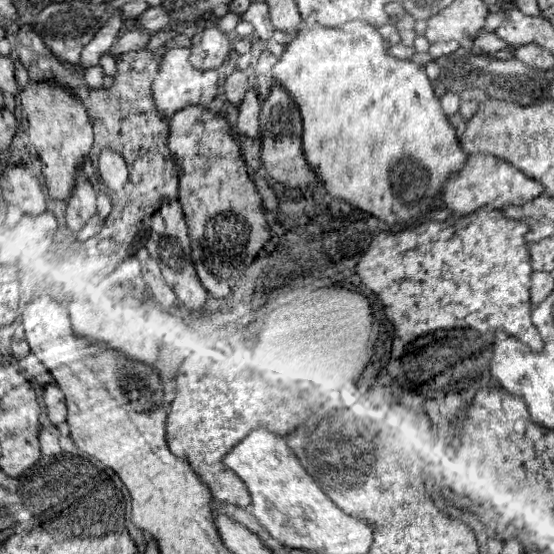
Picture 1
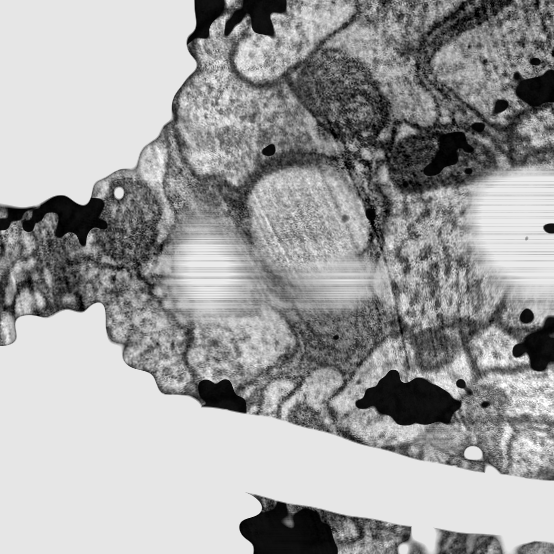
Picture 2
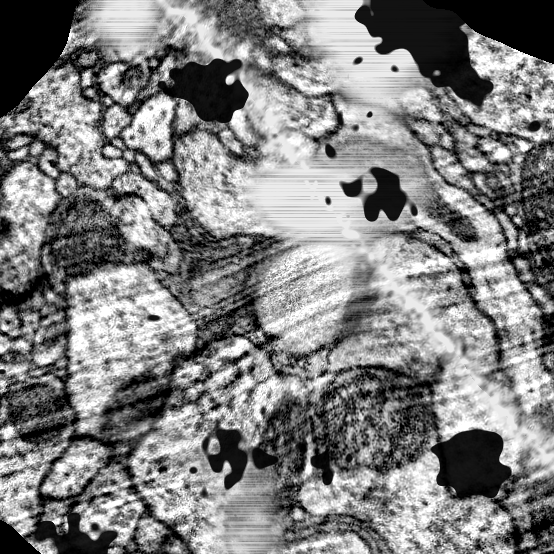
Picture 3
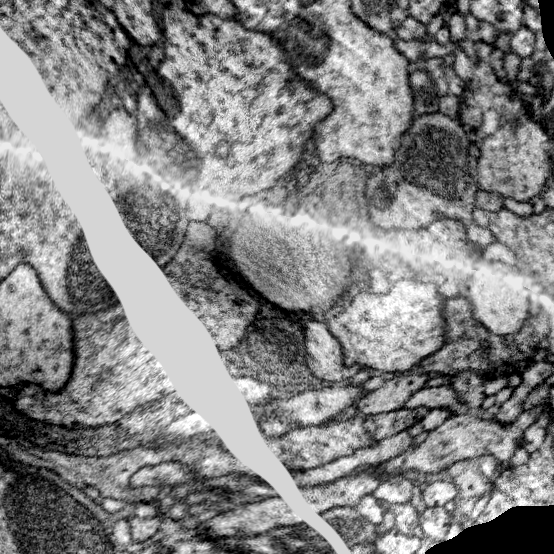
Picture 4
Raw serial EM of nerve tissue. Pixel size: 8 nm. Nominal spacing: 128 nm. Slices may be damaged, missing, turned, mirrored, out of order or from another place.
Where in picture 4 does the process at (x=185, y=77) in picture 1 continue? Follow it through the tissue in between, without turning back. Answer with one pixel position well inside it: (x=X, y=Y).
(x=499, y=304)

